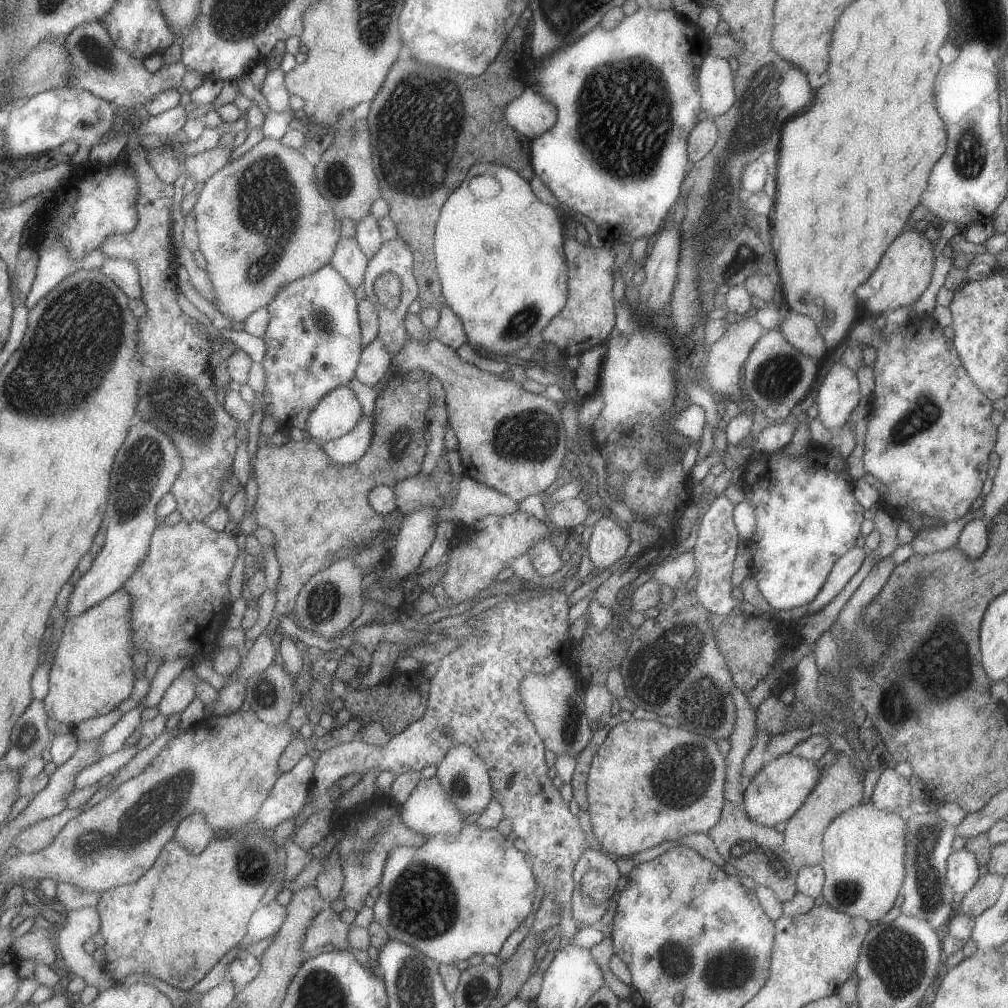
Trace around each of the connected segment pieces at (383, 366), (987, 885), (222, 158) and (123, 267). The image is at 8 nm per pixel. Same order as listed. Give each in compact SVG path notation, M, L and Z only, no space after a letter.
M378 338L365 348L357 378L367 386L378 386L394 366L395 360L390 350Z
M992 873L980 876L972 890L958 898L956 912L979 916L984 910L996 904L1002 884L1004 884L1004 876Z
M220 144L212 150L192 154L186 158L187 171L196 183L204 182L206 184L212 176L215 176L222 168L232 162L232 154L235 150L233 145L224 147Z
M107 255L101 266L104 274L113 278L132 299L142 299L145 293L141 268L137 262Z

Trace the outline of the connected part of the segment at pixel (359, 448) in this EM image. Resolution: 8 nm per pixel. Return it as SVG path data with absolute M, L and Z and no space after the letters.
M364 414L360 425L351 434L325 444L328 458L340 466L360 462L372 448L377 423L378 414Z

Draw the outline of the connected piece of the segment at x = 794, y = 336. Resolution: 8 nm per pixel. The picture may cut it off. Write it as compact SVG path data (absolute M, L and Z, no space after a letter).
M786 310L779 330L794 348L798 348L816 361L826 354L828 348L812 317Z

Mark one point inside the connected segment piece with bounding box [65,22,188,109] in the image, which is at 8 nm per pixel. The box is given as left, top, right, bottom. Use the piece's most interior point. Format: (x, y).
(100, 66)

